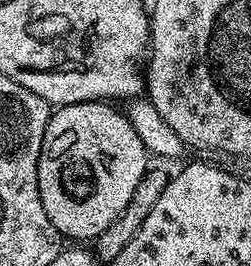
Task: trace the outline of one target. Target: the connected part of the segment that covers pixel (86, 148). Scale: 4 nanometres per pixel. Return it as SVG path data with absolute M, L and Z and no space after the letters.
M107 101L74 103L73 105L65 105L64 107L55 107L52 110L50 119L47 121L45 137L43 138L41 153L39 154L37 177L39 178L41 205L45 205L45 213L52 225L58 229L60 236L67 238L68 235L71 239L88 239L88 241L98 239L101 233L105 233L105 229L109 229L109 225L113 225L113 221L117 221L117 217L121 217L121 213L125 213L125 205L129 205L129 201L133 201L133 193L137 189L141 177L149 170L149 163L147 163L149 152L145 149L141 137L137 137L137 129L133 129L133 125L127 120L126 114L122 110L118 111L115 107L118 106L112 105Z

